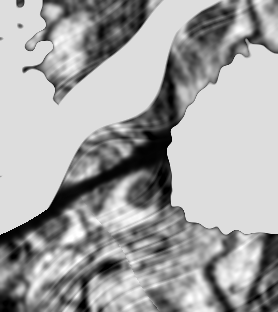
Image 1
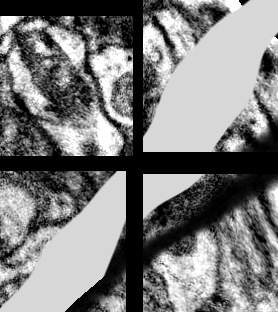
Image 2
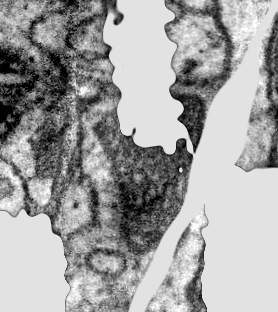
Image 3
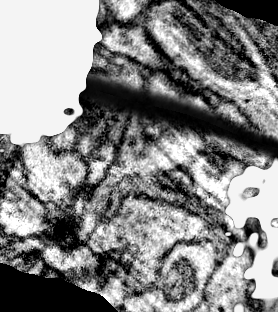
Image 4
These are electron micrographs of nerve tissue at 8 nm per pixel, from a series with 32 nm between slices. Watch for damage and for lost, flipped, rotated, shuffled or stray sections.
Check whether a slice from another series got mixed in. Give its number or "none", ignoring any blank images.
none

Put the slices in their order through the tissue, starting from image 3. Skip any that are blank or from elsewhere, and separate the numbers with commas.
3, 4, 1, 2

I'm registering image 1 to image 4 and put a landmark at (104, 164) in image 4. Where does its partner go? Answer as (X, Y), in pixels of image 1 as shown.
(132, 137)

